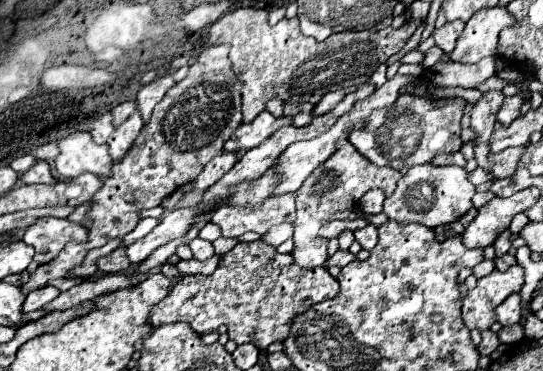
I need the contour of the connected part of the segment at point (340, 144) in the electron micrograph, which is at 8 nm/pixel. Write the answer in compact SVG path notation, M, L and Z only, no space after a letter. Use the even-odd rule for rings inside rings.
M338 140L336 142L336 152L320 164L310 178L302 184L302 188L296 192L296 222L294 222L294 260L302 268L316 268L324 266L328 262L328 240L318 238L318 230L322 228L324 220L328 220L330 214L338 210L350 210L356 208L360 198L370 190L370 188L382 188L386 196L394 192L394 186L402 174L398 170L392 170L388 166L378 168L374 166L368 158L364 158L348 140Z

